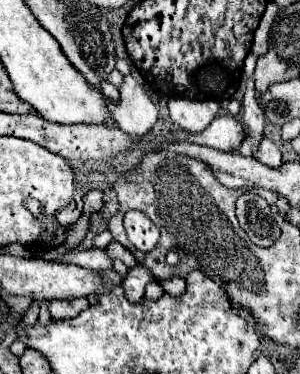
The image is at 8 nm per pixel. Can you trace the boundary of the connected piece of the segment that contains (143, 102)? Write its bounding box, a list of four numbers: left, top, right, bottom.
[112,75,158,135]

